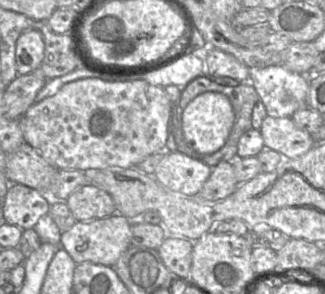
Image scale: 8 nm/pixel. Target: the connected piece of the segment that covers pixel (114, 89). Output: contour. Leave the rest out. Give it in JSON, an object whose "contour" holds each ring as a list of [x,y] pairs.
{"contour":[[[83,78],[69,82],[55,95],[35,102],[19,118],[25,143],[59,170],[135,167],[147,156],[165,152],[172,102],[164,88],[145,80]]]}

